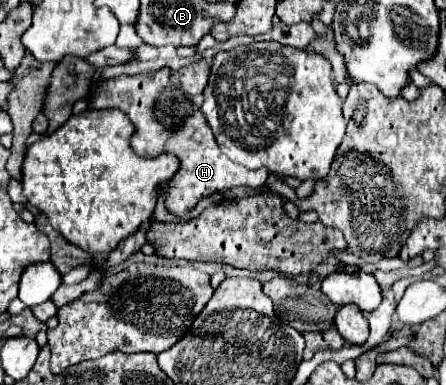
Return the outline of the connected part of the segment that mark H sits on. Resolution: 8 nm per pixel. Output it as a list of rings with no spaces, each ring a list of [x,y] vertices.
[[[159,68],[155,72],[137,74],[137,76],[117,76],[107,80],[97,80],[93,86],[93,92],[89,94],[89,108],[91,110],[121,110],[129,116],[129,120],[135,124],[135,132],[131,136],[131,148],[145,158],[161,156],[161,154],[175,154],[181,162],[175,176],[167,182],[161,182],[157,188],[157,196],[165,200],[165,208],[177,216],[183,218],[191,208],[197,206],[201,198],[207,198],[215,192],[225,192],[229,188],[237,186],[249,186],[249,188],[263,188],[269,176],[267,168],[259,170],[247,170],[223,156],[221,148],[215,142],[215,136],[205,122],[203,112],[197,106],[191,106],[191,114],[185,116],[183,124],[175,126],[173,132],[163,128],[161,122],[155,120],[155,108],[157,108],[157,96],[163,90],[175,88],[173,72],[171,68]]]

